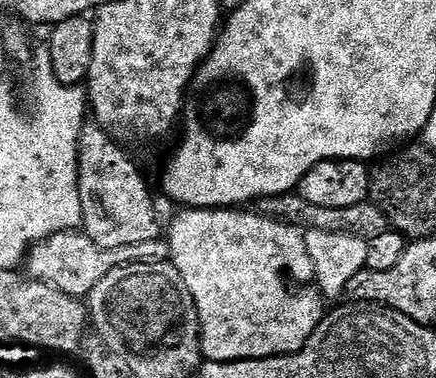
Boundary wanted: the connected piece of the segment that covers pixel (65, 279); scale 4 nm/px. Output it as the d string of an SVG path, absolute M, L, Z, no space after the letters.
M80 230L60 231L44 239L42 243L34 243L28 256L28 278L38 279L41 283L51 285L68 295L88 297L95 285L111 273L111 269L126 267L128 263L168 263L169 244L164 238L155 241L143 241L139 245L123 245L123 249L103 249L95 245Z

